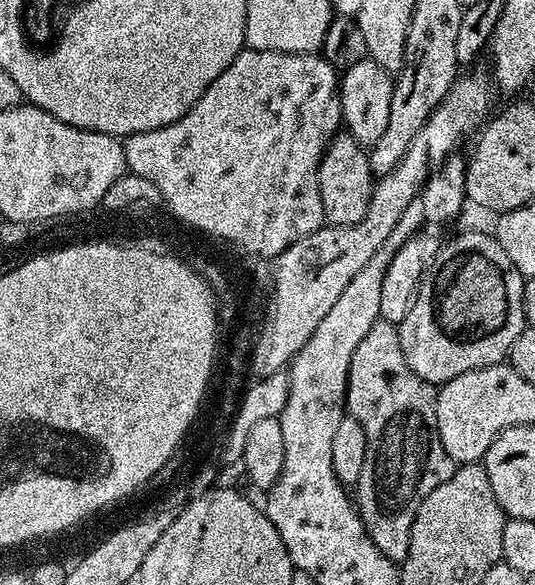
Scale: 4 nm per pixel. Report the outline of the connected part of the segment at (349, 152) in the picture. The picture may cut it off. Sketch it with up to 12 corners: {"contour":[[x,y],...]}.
{"contour":[[346,131],[320,164],[324,219],[362,223],[374,174],[365,146]]}

